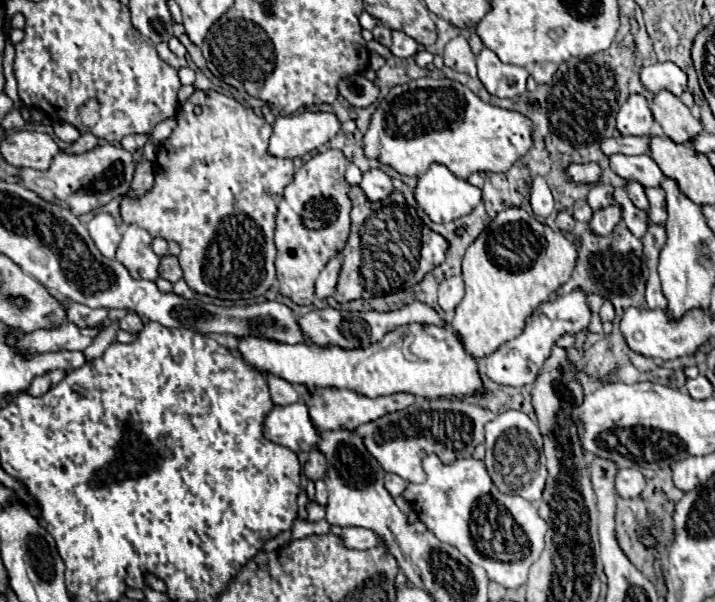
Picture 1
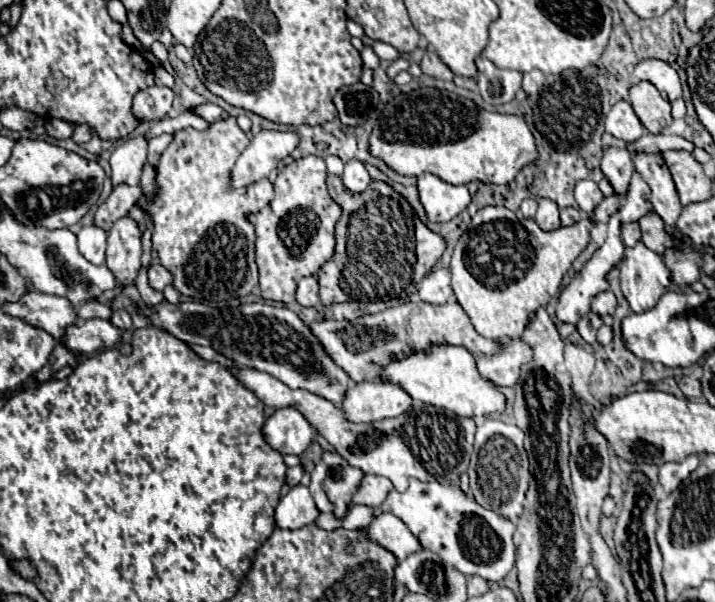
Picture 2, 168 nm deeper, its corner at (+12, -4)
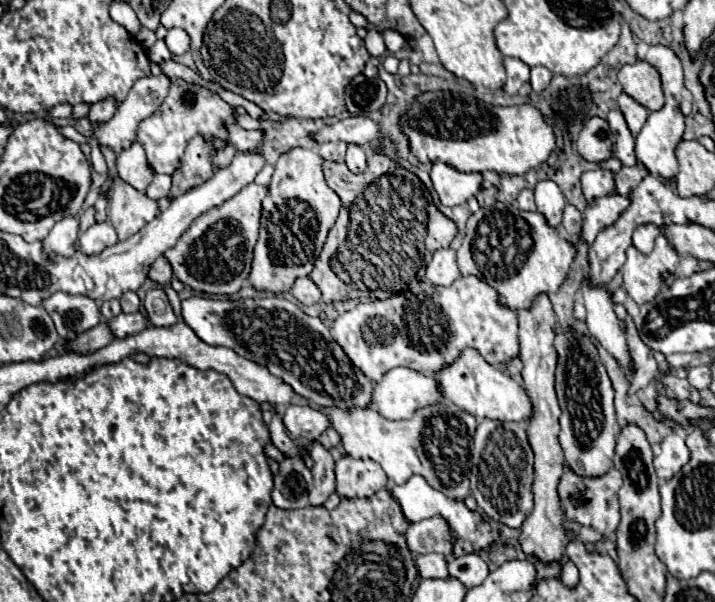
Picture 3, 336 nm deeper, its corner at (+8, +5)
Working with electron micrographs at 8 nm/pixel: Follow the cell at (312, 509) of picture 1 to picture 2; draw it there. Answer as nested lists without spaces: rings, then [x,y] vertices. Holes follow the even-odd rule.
[[[298,484],[280,498],[280,504],[276,506],[276,526],[282,530],[298,530],[306,524],[312,524],[318,514],[320,512],[314,504],[312,494],[306,486]]]

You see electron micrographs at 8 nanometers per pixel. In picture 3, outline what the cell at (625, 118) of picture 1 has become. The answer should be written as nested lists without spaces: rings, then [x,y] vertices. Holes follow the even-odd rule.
[[[622,93],[618,97],[618,109],[624,113],[626,117],[626,123],[628,123],[628,129],[636,135],[640,133],[640,129],[644,127],[644,121],[648,119],[648,109],[644,105],[640,105],[638,101],[634,101],[630,95]]]

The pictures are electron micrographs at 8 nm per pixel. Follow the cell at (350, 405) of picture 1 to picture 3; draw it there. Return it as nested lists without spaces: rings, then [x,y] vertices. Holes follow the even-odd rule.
[[[396,367],[390,369],[380,383],[376,383],[374,387],[374,403],[380,411],[380,415],[384,415],[386,419],[408,419],[412,417],[412,413],[416,409],[422,409],[424,405],[434,405],[444,401],[440,389],[438,389],[438,381],[434,375],[424,375],[420,371],[408,369],[408,367]]]

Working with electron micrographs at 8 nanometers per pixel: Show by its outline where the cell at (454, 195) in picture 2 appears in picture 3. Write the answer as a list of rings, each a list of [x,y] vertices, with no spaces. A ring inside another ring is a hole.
[[[442,161],[434,163],[430,177],[432,177],[436,193],[440,195],[440,201],[450,207],[460,205],[468,201],[470,197],[474,197],[482,185],[480,173],[462,173]]]

